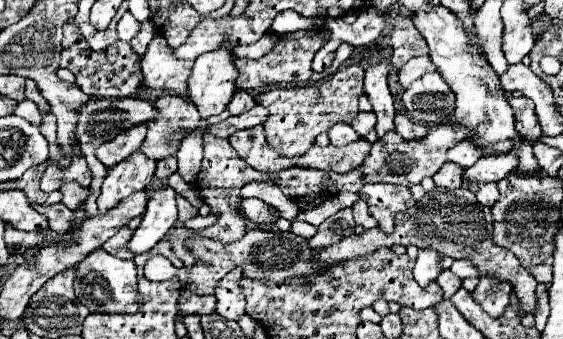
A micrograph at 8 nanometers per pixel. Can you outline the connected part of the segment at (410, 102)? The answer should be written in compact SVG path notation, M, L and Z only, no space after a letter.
M437 71L425 73L403 93L407 113L419 123L439 123L455 109L455 95Z

